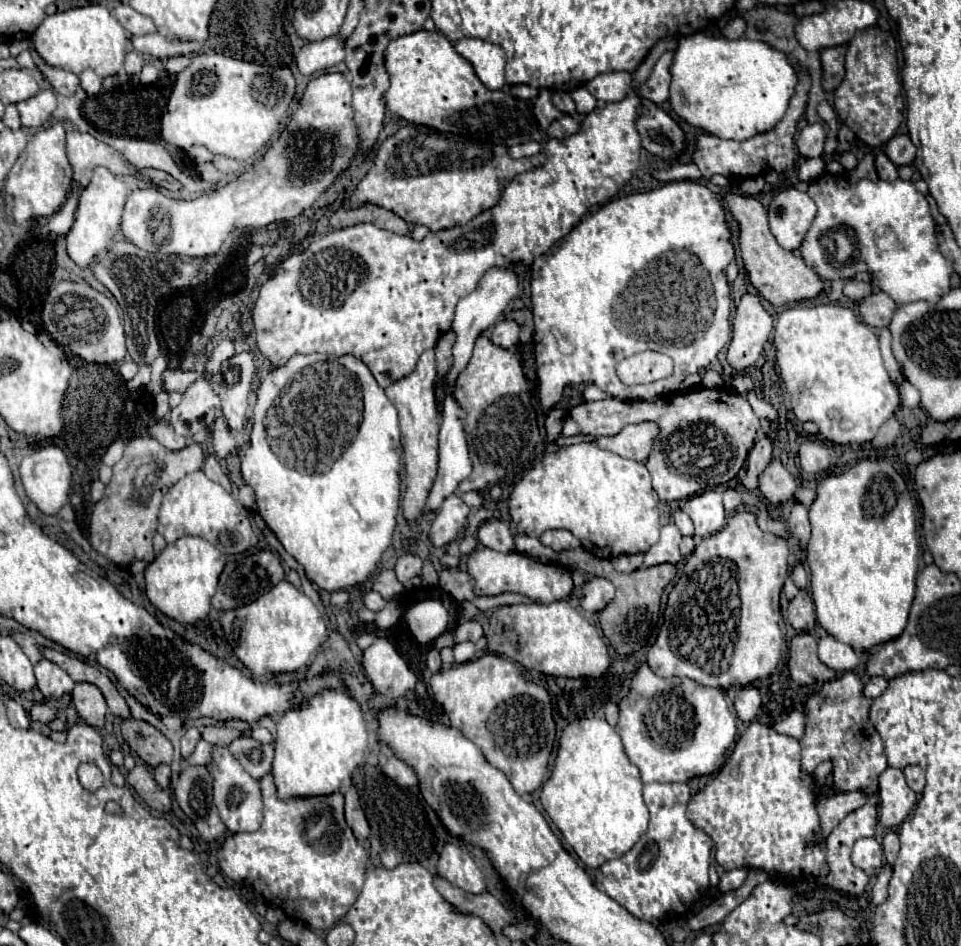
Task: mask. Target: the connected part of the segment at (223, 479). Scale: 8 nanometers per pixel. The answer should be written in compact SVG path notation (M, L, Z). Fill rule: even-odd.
M208 455L208 457L206 457L204 473L206 473L206 477L208 477L208 479L218 481L218 483L220 483L224 489L232 491L232 483L230 483L230 479L226 477L226 473L222 471L222 467L220 467L220 463L218 463L218 459L216 459L214 455Z

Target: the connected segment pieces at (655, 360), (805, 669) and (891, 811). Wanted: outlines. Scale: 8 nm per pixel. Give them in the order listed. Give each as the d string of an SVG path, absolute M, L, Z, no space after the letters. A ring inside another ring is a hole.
M644 351L618 363L618 377L622 383L646 383L664 375L672 375L672 359L664 353Z
M798 633L790 639L788 669L790 669L790 677L798 685L836 679L836 671L832 671L824 663L820 663L820 659L816 655L816 647L818 647L818 641L810 633Z
M888 767L880 775L880 825L900 825L916 807L916 793L908 787L902 769Z

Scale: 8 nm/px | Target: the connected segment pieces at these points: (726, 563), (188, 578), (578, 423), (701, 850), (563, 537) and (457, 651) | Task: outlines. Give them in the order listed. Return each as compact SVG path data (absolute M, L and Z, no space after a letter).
M740 511L716 535L702 539L686 561L680 581L668 595L664 625L656 643L648 651L648 665L660 677L686 677L704 687L744 687L766 679L780 663L784 637L780 631L780 593L788 577L788 545L762 531L752 511Z
M188 535L168 543L164 551L146 567L146 595L150 603L170 619L180 623L196 623L210 613L210 599L216 591L218 577L226 565L226 557L202 537Z
M694 389L688 393L680 393L680 395L670 393L670 395L664 395L656 401L618 401L618 399L584 401L584 403L570 409L570 413L564 421L562 435L564 437L572 437L572 435L580 435L580 433L584 433L584 435L590 433L596 437L616 435L622 431L624 425L642 423L642 421L656 421L662 429L656 443L654 443L652 455L646 461L646 467L652 475L654 491L658 493L658 497L662 501L686 499L686 497L696 495L698 491L702 491L706 487L722 485L722 483L728 483L732 477L736 477L736 473L744 465L748 449L752 447L756 431L760 427L760 419L754 415L750 403L742 395L730 393L726 389Z
M646 783L644 803L650 811L648 831L628 853L606 861L600 867L596 881L600 891L618 901L634 917L656 927L686 913L692 901L696 901L710 885L708 867L712 839L686 819L688 799L690 787L686 783Z
M550 529L546 533L542 533L540 541L548 547L552 547L554 551L566 551L566 549L578 549L580 547L580 539L576 539L570 531L566 529Z
M458 643L458 645L454 647L454 657L456 657L456 663L470 661L474 655L476 655L476 647L474 647L472 643Z

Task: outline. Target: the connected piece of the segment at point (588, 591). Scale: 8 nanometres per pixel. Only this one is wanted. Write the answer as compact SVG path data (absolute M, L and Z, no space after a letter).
M592 577L584 585L584 595L580 605L584 611L592 613L592 611L604 609L612 599L614 599L614 585L608 579Z

